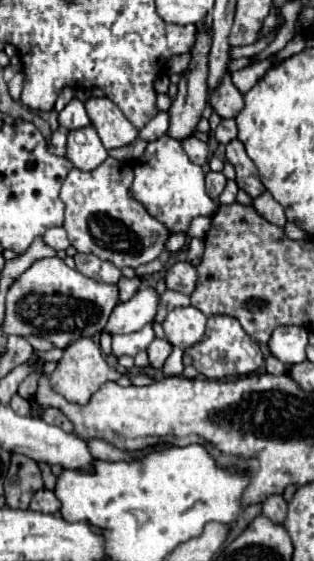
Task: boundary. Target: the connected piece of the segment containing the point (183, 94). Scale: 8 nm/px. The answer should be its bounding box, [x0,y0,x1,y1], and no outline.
[169,25,211,141]

